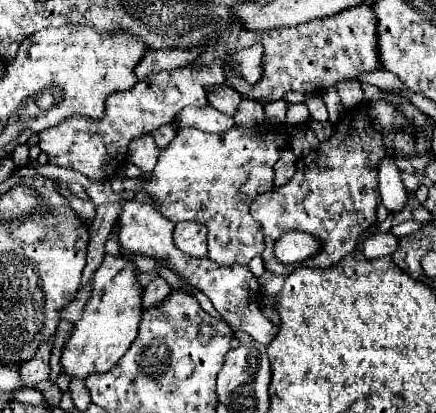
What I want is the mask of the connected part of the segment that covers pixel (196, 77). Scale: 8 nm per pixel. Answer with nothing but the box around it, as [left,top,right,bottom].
[39,59,225,183]

